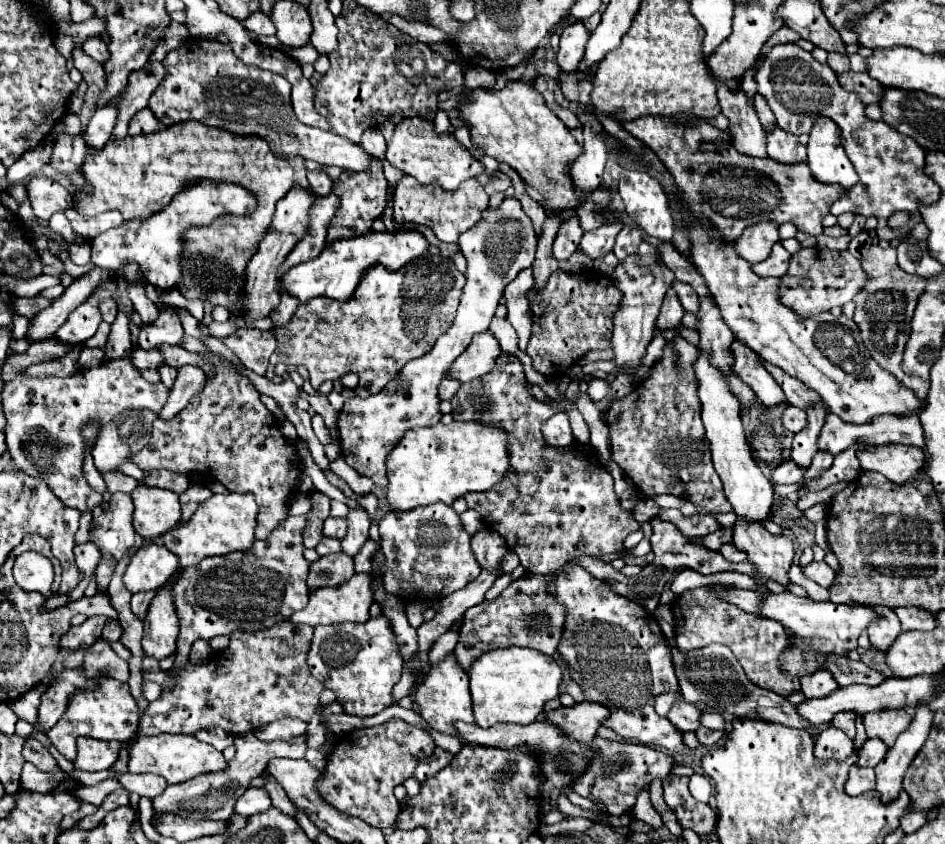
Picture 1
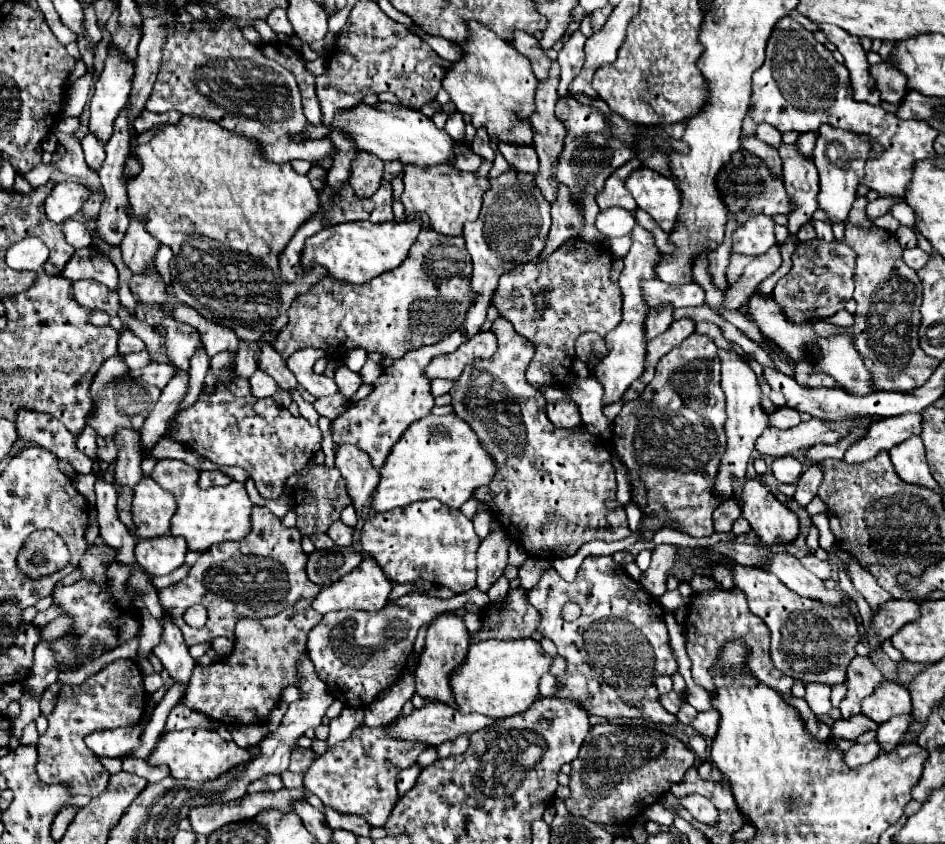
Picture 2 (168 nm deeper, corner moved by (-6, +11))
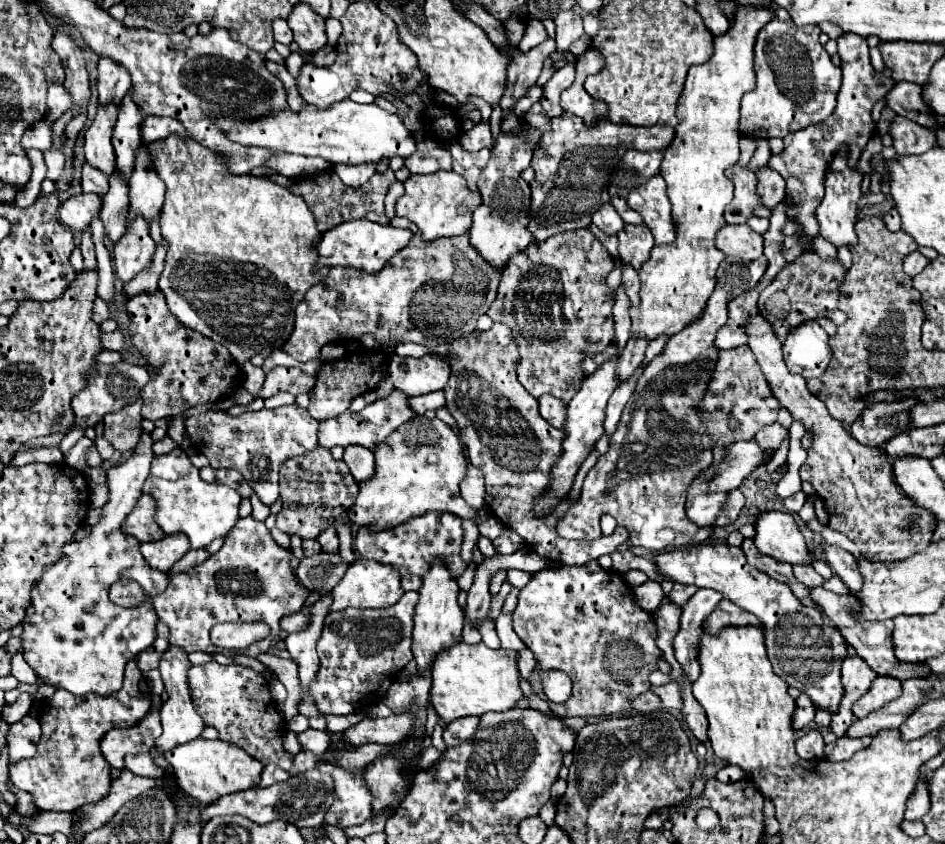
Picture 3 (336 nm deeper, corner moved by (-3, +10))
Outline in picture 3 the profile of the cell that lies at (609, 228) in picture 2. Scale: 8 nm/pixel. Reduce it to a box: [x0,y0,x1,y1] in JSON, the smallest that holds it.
[593,203,623,235]

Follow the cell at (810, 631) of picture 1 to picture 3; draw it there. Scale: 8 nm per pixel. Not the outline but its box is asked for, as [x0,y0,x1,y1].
[655,543,847,713]

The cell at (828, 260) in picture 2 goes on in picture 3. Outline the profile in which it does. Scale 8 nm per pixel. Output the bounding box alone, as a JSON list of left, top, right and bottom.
[757,253,845,341]

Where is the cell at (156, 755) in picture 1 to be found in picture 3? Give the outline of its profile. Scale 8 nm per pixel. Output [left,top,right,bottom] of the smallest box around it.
[165,737,263,805]

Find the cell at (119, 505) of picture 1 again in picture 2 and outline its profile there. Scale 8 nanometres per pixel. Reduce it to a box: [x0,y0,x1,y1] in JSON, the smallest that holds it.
[114,430,142,488]

